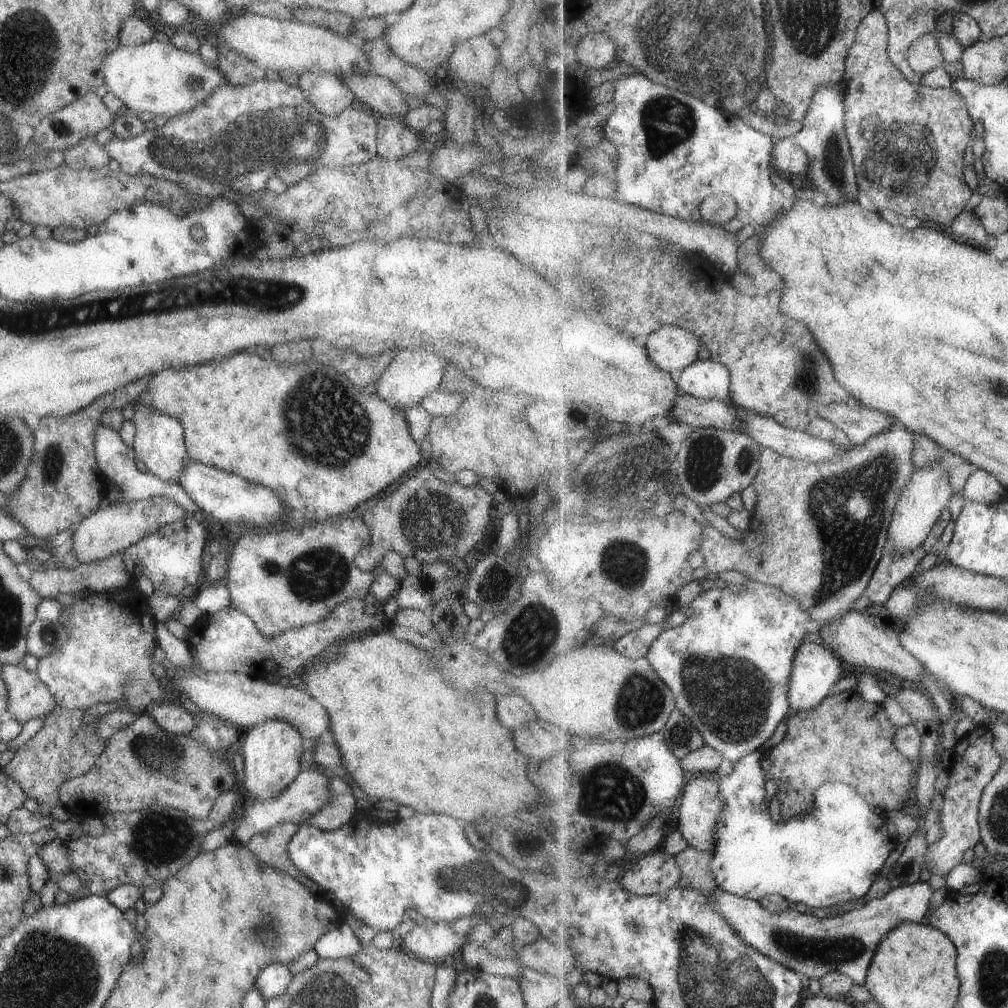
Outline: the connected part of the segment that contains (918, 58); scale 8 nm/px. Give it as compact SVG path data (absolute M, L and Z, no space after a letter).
M938 33L924 35L915 42L915 47L909 55L910 69L919 77L947 64L939 46Z

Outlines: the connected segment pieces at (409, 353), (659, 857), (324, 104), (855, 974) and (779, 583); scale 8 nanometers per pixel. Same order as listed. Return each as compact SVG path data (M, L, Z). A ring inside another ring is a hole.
M401 350L395 353L393 359L379 376L379 382L375 384L375 394L383 402L387 402L389 407L404 412L408 408L419 405L421 398L424 398L429 392L438 389L443 370L443 360L433 356L433 352L425 350Z
M655 850L633 864L620 884L632 894L650 896L680 887L681 870L675 857Z
M303 72L298 75L297 88L303 98L324 116L337 116L353 102L353 94L342 82L342 78L329 72Z
M917 882L908 887L899 887L891 889L881 898L866 901L860 908L853 909L849 912L839 913L837 916L831 914L827 918L817 918L811 914L801 914L797 910L787 908L785 912L771 913L766 910L759 901L755 899L747 899L741 896L735 896L721 889L712 893L715 896L715 912L723 914L727 918L727 922L734 927L734 930L743 938L743 942L747 942L749 946L753 946L758 952L763 952L766 956L781 962L783 966L798 971L809 979L821 979L829 972L841 972L849 976L856 984L865 986L867 974L877 952L881 940L891 930L899 928L905 922L919 923L929 912L931 908L931 898L935 894L935 888L929 882Z
M898 423L893 430L873 436L861 446L854 446L839 456L837 462L803 463L765 448L761 454L761 470L751 484L757 490L757 504L749 527L741 530L741 538L728 538L721 530L715 530L715 526L703 526L703 545L699 551L704 557L704 569L714 574L737 571L750 581L778 587L795 598L821 628L823 624L837 622L853 610L878 570L895 508L903 488L915 474L913 454L915 436Z

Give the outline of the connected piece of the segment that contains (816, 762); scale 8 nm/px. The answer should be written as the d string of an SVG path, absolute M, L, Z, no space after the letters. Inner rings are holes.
M851 689L828 697L817 709L792 712L784 726L789 728L787 738L775 747L762 752L761 768L766 780L777 782L777 800L783 806L785 818L791 818L797 812L801 812L803 808L801 802L807 798L811 800L813 792L825 782L847 782L855 786L865 796L869 806L883 815L891 810L905 811L905 808L911 806L917 768L913 768L913 762L895 746L895 732L898 728L895 724L891 724L881 703L871 704L867 700L864 702L863 698Z

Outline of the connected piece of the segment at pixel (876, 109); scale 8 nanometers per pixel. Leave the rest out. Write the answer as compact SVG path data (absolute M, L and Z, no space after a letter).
M876 7L863 21L858 29L858 37L854 46L850 50L847 58L846 79L849 80L845 87L846 102L846 132L850 139L851 152L854 156L854 163L857 165L858 184L864 194L871 198L873 204L877 204L879 210L891 210L897 214L903 214L903 218L919 218L921 222L931 225L932 222L941 224L947 230L951 226L951 222L959 214L965 213L965 208L969 206L969 200L973 195L973 190L967 186L967 146L971 146L971 138L975 138L975 120L969 116L967 112L967 100L955 91L949 88L930 88L929 86L920 85L919 83L910 82L903 75L894 63L892 63L888 54L889 46L889 24L887 24L886 15Z

